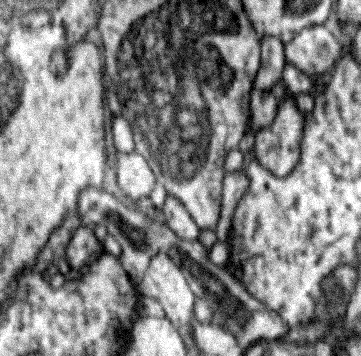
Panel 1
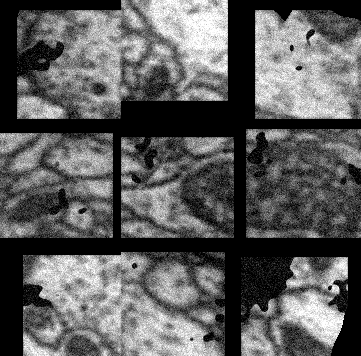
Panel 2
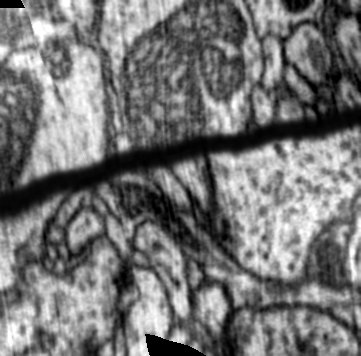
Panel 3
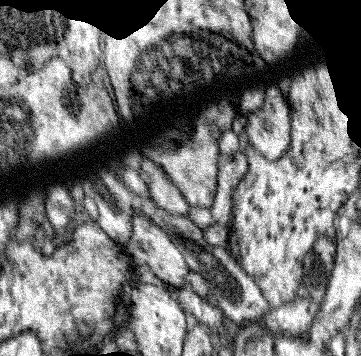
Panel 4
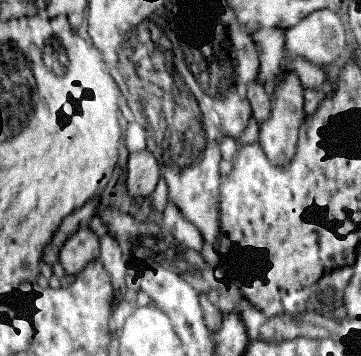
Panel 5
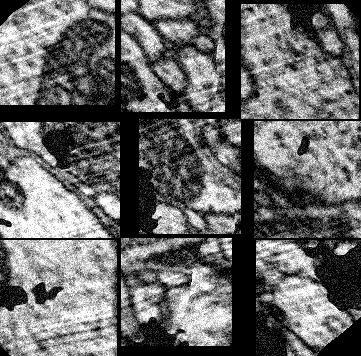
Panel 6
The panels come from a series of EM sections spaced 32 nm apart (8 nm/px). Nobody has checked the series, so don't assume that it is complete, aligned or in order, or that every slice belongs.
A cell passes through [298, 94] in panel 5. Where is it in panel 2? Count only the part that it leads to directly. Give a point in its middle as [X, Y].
[167, 281]

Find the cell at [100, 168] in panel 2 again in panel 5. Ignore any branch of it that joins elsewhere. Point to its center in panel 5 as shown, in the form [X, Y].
[171, 293]

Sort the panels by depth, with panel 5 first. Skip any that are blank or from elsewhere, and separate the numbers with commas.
5, 3, 6, 1, 4, 2

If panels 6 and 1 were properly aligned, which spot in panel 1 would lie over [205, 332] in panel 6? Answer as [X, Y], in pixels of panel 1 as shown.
[73, 330]

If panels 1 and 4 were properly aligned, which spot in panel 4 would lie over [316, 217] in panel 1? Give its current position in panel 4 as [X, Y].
[301, 194]

